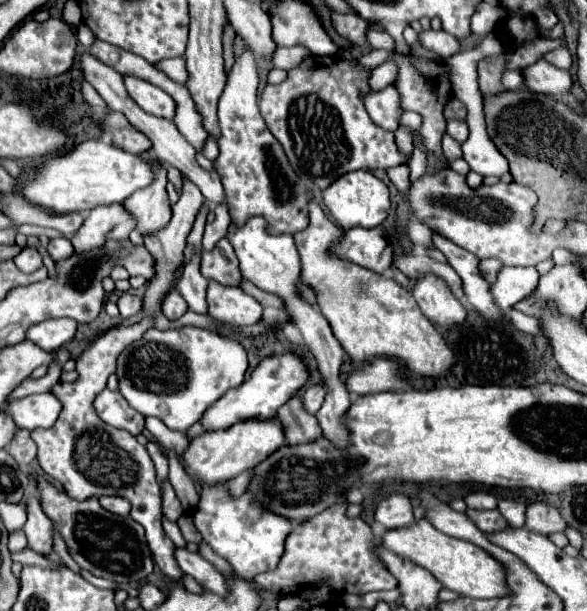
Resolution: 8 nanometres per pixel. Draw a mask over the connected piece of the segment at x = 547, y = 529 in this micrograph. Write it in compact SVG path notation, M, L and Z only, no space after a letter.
M536 501L528 505L526 511L526 529L534 531L534 533L542 533L542 535L550 535L556 531L564 531L566 521L562 519L562 515L558 513L556 507Z

